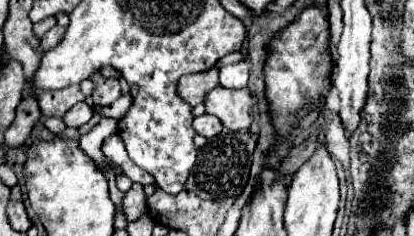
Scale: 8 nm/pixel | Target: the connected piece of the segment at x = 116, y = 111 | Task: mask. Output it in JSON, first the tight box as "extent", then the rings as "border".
{"extent":[101,94,131,120],"border":[[[127,94],[127,96],[121,96],[119,100],[115,100],[115,104],[103,108],[101,114],[103,114],[103,116],[111,116],[111,118],[115,118],[115,120],[121,120],[121,118],[127,114],[129,108],[131,108],[131,96]]]}

